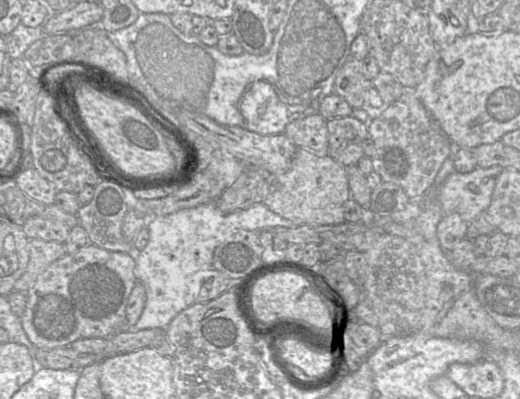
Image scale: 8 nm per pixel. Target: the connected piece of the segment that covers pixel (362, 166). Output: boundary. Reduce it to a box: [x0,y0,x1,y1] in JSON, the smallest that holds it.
[346,157,383,210]

